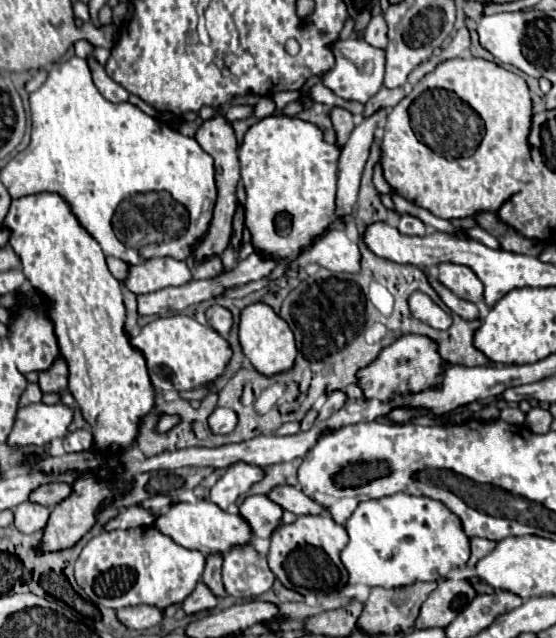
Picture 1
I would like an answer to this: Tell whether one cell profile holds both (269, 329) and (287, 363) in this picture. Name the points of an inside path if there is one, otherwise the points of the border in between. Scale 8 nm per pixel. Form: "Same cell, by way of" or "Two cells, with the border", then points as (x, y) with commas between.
Same cell, by way of (272, 348)

